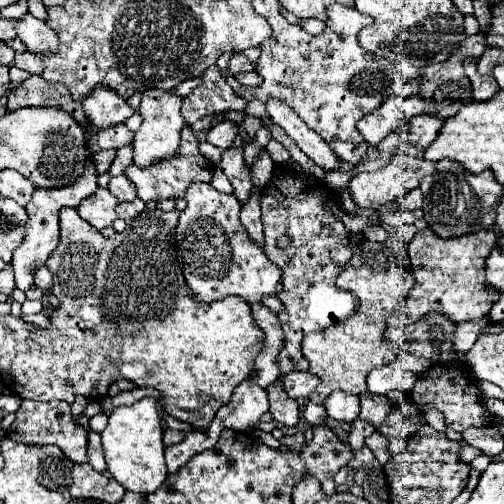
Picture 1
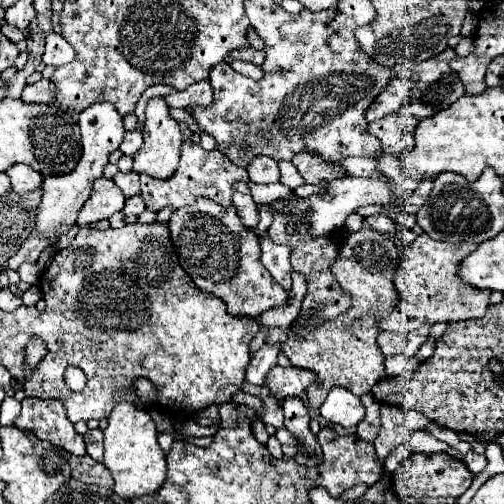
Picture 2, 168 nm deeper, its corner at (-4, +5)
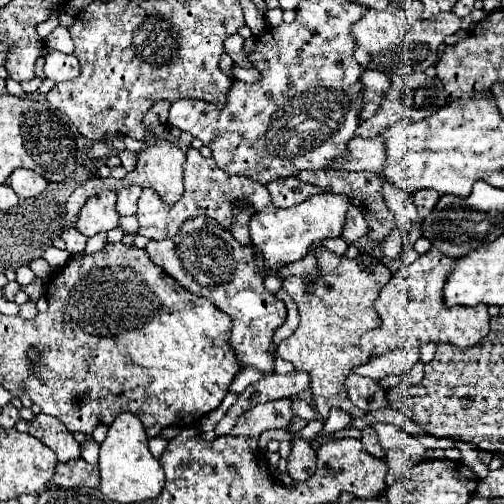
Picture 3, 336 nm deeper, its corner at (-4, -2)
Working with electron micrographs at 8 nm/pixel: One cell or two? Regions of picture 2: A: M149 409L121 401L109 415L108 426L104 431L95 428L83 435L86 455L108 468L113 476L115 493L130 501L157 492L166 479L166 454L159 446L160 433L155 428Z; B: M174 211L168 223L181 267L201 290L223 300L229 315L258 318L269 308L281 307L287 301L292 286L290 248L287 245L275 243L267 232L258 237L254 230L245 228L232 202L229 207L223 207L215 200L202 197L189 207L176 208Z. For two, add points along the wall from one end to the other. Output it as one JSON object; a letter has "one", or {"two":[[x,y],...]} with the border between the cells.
{"A":{"two":[[104,431],[103,447],[103,462]]},"B":{"two":[[258,237],[261,252],[260,261],[287,295]]}}

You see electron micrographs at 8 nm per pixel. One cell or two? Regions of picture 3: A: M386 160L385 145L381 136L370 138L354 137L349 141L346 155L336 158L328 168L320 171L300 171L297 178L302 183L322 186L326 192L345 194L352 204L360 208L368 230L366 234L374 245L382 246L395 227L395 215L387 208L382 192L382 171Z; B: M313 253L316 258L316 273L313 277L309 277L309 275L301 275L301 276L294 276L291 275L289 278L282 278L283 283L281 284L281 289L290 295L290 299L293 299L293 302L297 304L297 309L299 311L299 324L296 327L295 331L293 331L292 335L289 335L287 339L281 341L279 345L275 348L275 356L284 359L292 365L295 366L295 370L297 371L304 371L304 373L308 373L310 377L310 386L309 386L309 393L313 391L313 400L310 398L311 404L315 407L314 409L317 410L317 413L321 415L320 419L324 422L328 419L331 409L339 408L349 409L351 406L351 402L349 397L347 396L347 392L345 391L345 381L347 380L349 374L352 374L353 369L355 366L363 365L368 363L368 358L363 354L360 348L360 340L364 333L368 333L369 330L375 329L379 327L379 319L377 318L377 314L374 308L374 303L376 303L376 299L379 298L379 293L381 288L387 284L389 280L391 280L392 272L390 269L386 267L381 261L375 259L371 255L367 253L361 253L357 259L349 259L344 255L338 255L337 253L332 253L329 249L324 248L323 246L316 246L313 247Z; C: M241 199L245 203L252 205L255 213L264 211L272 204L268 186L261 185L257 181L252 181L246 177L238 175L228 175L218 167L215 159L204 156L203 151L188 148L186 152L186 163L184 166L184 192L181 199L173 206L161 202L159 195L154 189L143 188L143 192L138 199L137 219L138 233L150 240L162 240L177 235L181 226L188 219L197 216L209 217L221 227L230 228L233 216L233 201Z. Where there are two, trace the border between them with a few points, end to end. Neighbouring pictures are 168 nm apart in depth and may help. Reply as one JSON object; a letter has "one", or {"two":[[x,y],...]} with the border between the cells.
{"A":{"two":[[328,168],[351,171],[370,170],[380,175]]},"B":"one","C":"one"}

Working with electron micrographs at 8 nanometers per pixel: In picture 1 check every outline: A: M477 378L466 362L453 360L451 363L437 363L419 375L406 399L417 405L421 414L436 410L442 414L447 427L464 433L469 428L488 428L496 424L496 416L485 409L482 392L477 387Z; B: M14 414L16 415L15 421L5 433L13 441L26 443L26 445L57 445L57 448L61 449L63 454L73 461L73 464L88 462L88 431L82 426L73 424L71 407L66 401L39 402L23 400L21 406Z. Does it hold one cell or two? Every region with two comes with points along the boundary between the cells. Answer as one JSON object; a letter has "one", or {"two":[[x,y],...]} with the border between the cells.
{"A":"one","B":"one"}

